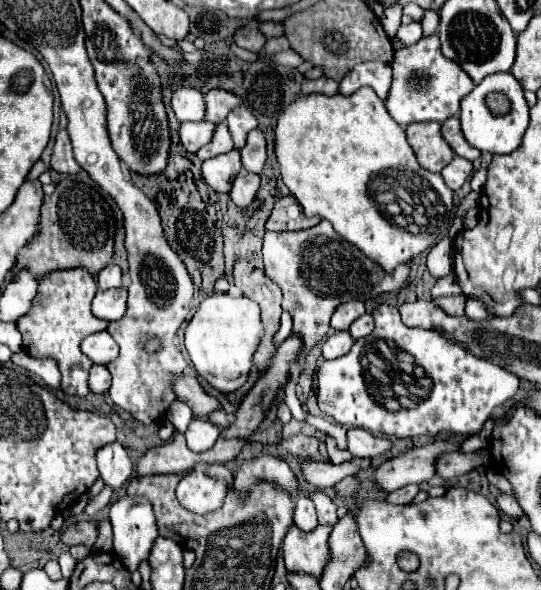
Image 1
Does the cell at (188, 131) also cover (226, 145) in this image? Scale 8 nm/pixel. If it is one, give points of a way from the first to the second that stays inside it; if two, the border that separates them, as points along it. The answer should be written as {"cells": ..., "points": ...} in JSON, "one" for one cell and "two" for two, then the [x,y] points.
{"cells":"two","points":[[196,154],[202,147],[204,147],[204,145],[207,145],[212,140],[216,124]]}

